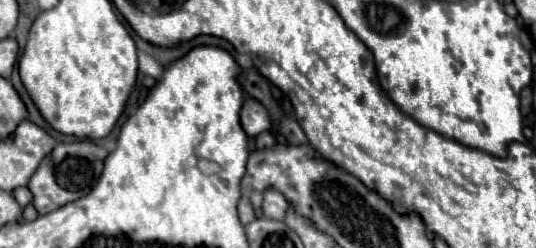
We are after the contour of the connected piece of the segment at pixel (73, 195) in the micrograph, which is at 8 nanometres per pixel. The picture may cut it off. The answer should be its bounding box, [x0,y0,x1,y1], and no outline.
[29,141,107,215]

